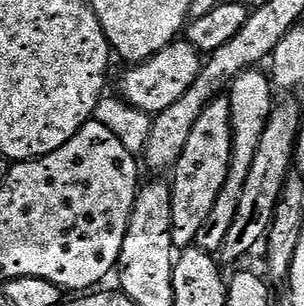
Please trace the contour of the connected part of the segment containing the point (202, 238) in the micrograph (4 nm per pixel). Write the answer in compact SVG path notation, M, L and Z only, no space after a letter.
M260 69L243 71L232 82L226 95L232 118L232 160L226 185L222 185L222 193L218 193L218 201L214 201L214 209L210 209L202 229L198 229L195 246L201 247L203 251L219 253L226 241L226 233L234 221L234 209L238 209L238 197L242 197L242 185L246 185L246 176L250 173L254 152L258 149L258 141L262 139L262 129L266 127L266 121L274 106L274 98L272 99L274 84L271 78L265 72L263 75L262 72L263 70Z

